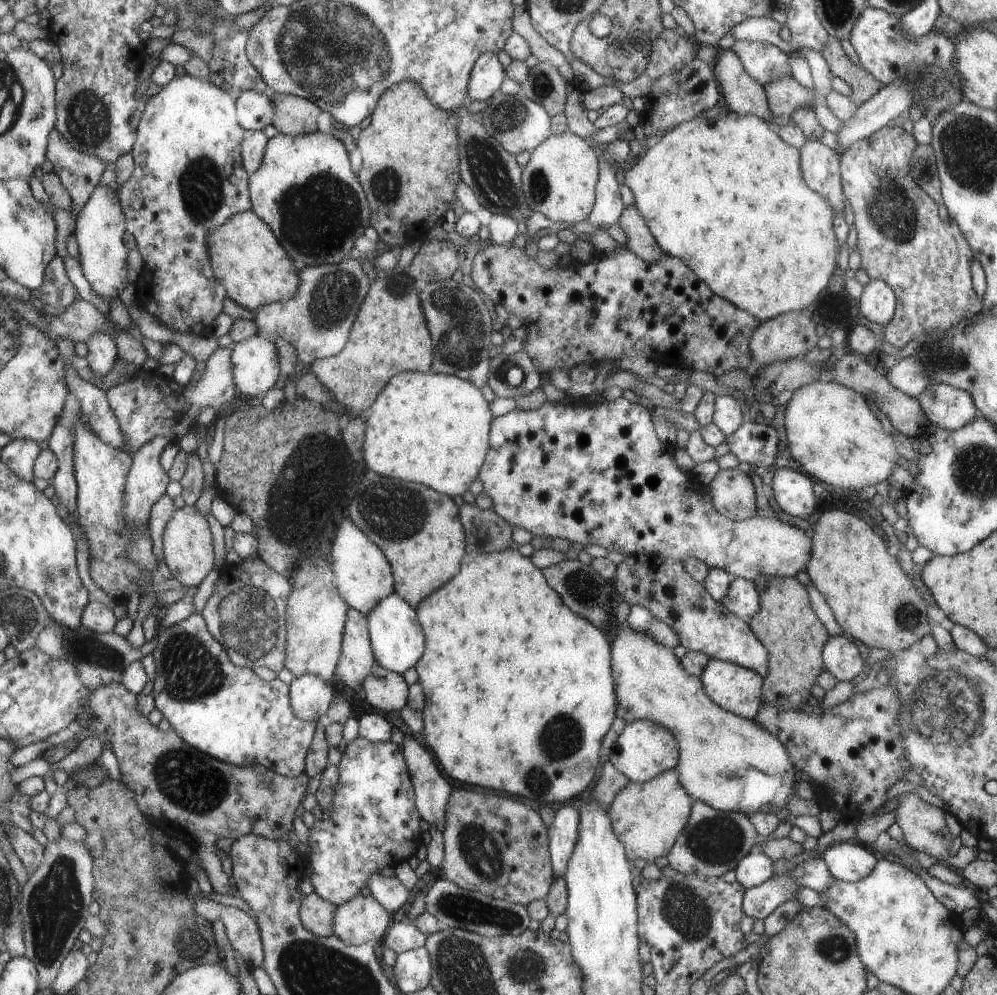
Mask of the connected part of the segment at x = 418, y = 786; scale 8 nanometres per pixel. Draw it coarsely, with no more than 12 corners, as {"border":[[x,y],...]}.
{"border":[[404,736],[414,805],[425,828],[443,830],[447,784],[429,752]]}

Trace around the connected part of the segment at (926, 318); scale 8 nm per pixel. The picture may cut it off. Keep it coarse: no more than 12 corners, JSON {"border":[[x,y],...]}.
{"border":[[897,122],[838,158],[894,348],[981,311],[970,246]]}

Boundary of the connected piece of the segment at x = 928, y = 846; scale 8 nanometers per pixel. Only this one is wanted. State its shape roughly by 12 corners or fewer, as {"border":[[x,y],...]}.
{"border":[[911,792],[893,809],[903,841],[937,862],[948,856],[944,811]]}

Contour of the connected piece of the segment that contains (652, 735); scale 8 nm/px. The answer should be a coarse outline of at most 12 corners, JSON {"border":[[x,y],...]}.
{"border":[[636,719],[608,762],[643,783],[678,765],[678,742],[662,725]]}

